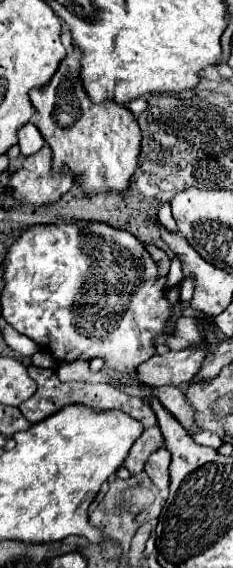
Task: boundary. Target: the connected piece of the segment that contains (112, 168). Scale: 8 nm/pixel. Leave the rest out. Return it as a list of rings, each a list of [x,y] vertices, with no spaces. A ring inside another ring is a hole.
[[[74,49],[74,53],[60,63],[48,87],[44,87],[44,91],[32,91],[30,99],[36,107],[34,125],[38,127],[40,135],[52,149],[52,173],[60,173],[66,167],[72,179],[82,187],[84,195],[96,195],[96,193],[108,193],[108,191],[126,195],[130,189],[130,177],[138,167],[138,153],[140,153],[140,139],[142,139],[140,127],[134,115],[124,105],[118,105],[112,101],[94,105],[88,99],[88,95],[84,95],[84,89],[80,87],[80,79],[78,79],[78,73],[80,73],[78,61],[80,61],[80,51]]]

